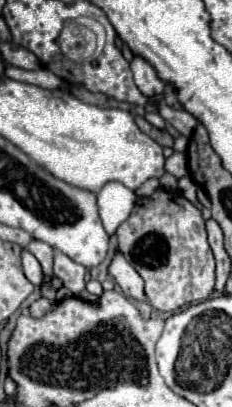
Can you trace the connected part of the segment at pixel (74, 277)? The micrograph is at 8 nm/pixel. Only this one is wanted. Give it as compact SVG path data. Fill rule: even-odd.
M55 252L55 266L53 274L63 280L63 286L67 286L73 294L79 294L85 290L85 268L67 258L63 252Z

